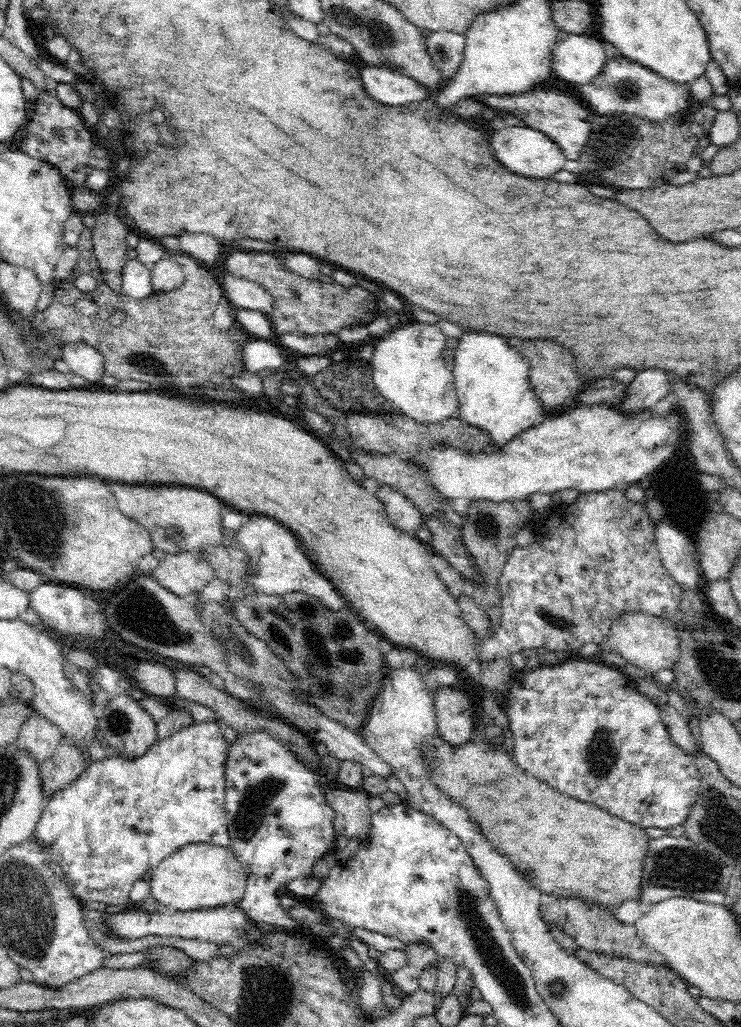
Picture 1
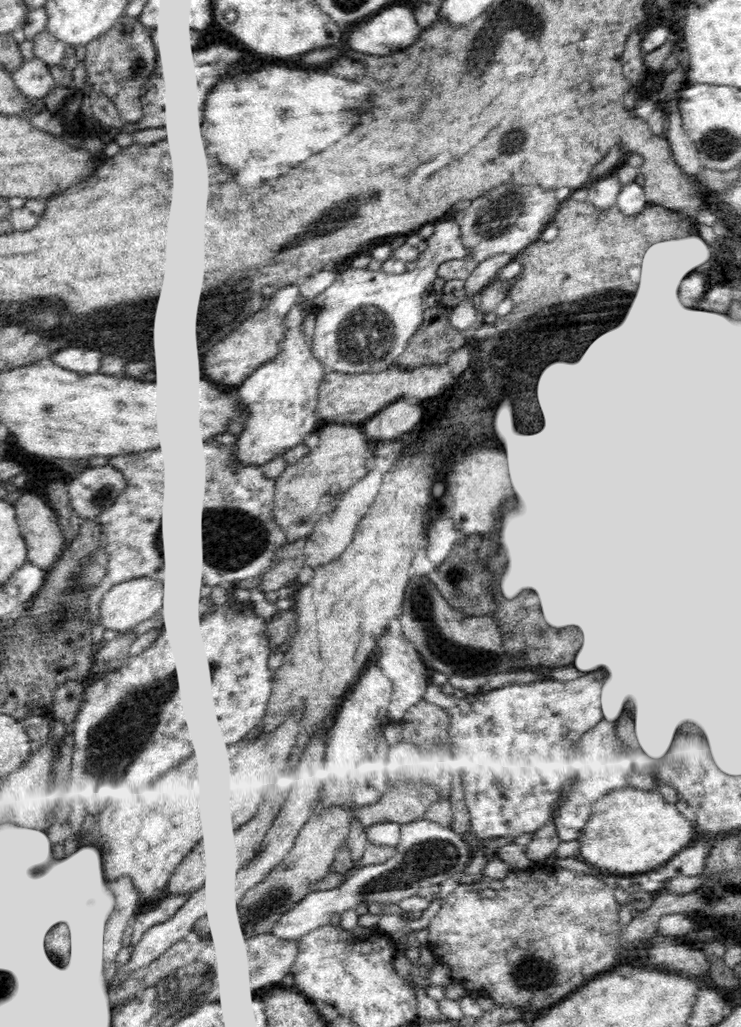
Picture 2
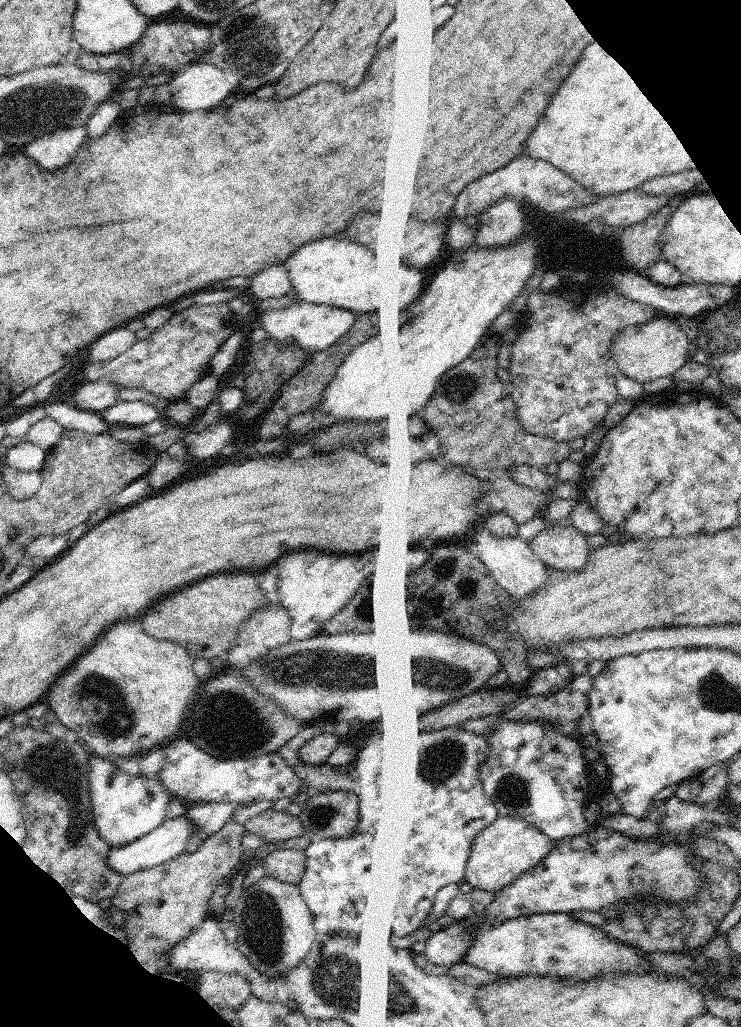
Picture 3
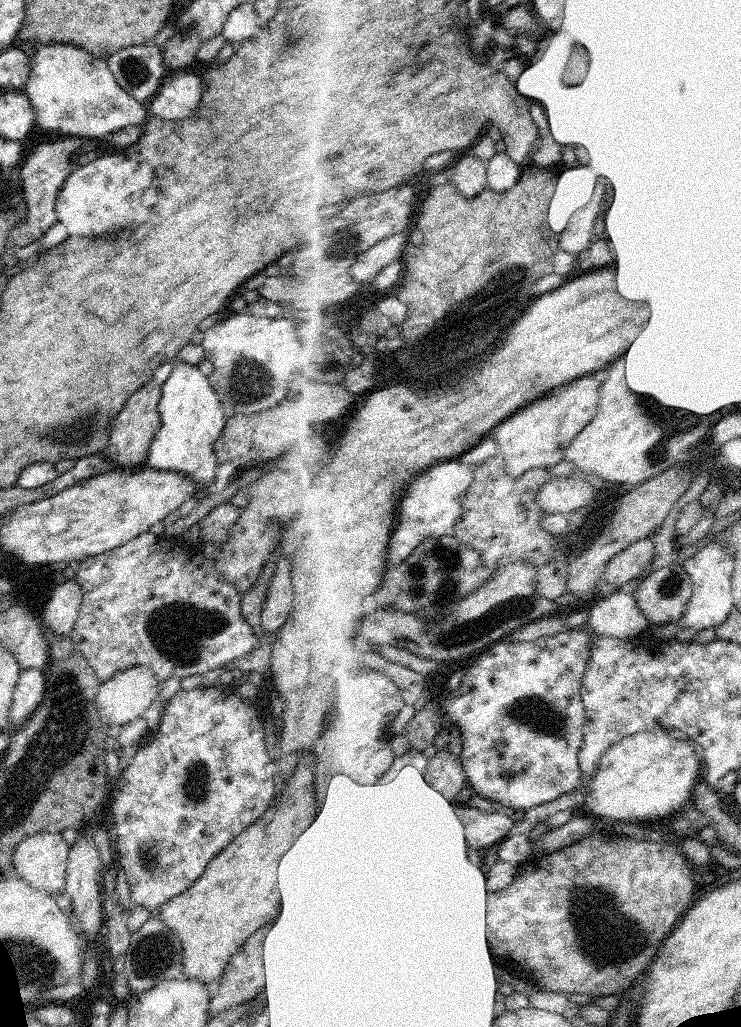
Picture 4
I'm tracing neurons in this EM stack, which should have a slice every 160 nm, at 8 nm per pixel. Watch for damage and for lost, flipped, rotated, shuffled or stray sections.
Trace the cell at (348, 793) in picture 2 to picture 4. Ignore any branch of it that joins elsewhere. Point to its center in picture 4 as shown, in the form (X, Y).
(368, 704)

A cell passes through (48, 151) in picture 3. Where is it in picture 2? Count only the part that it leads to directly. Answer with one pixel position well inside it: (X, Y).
(395, 29)

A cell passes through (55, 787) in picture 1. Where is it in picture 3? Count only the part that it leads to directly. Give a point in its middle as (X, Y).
(285, 866)

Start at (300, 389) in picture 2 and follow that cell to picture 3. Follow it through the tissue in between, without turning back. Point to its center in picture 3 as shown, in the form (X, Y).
(329, 272)

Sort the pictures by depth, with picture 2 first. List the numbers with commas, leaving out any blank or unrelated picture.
2, 4, 1, 3

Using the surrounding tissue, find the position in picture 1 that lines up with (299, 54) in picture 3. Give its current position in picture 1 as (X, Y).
(636, 188)

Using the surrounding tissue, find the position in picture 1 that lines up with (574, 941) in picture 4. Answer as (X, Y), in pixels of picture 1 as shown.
(302, 1011)

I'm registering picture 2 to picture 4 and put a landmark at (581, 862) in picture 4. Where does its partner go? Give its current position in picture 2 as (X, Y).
(539, 894)

